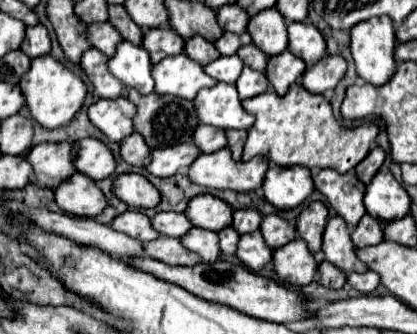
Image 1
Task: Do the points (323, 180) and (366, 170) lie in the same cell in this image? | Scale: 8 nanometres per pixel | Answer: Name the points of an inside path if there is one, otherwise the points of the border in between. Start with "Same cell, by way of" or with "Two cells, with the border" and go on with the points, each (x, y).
Two cells, with the border (354, 170), (356, 172), (356, 177), (358, 177), (360, 181), (363, 181), (364, 185), (367, 186)

